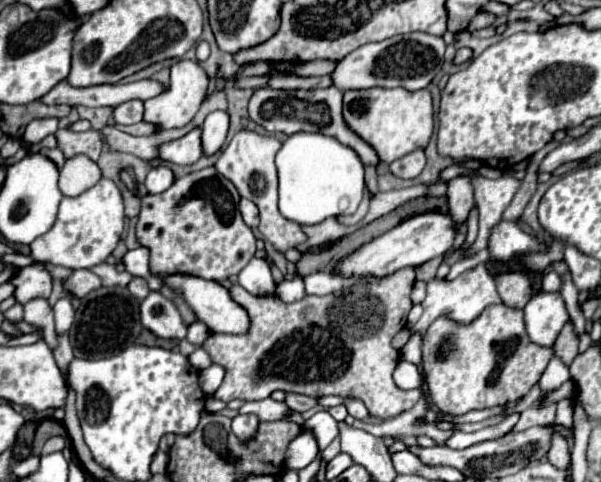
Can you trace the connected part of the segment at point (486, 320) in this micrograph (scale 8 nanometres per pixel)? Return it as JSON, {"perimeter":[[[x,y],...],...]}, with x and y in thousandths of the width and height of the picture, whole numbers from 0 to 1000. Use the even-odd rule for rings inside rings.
{"perimeter":[[[827,629],[807,637],[800,654],[777,674],[757,670],[747,654],[730,654],[704,699],[704,766],[717,828],[730,853],[770,861],[787,849],[810,849],[867,828],[897,790],[923,737],[947,757],[963,732],[960,716],[963,695],[950,666],[937,674],[920,720],[887,712],[874,687],[870,641]]]}

